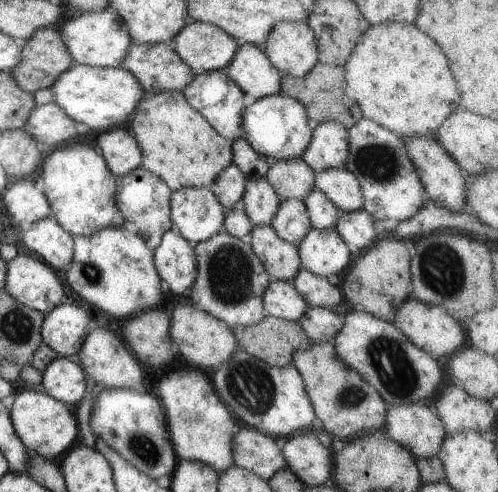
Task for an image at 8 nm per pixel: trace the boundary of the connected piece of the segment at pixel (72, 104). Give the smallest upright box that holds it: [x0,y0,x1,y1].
[50,64,144,133]

